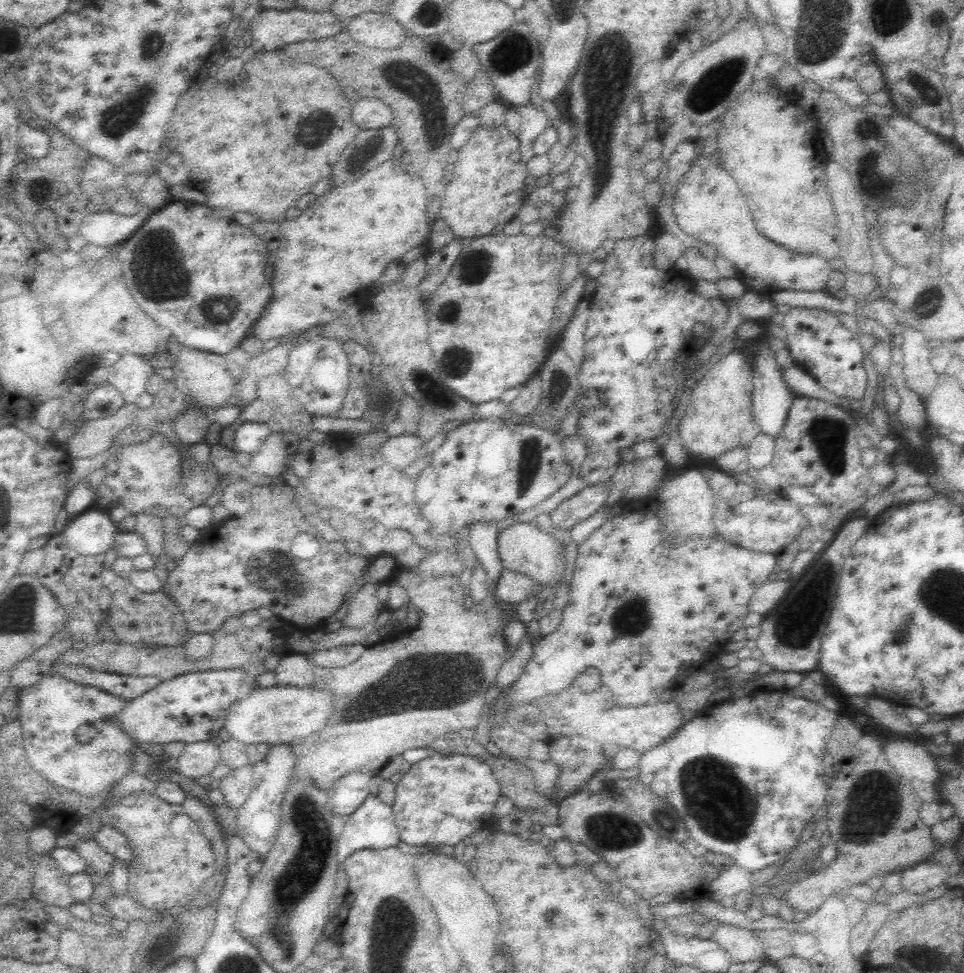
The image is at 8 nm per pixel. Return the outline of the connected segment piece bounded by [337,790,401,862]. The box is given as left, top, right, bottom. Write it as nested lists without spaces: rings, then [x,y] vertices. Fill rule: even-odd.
[[[375,790],[366,797],[366,800],[347,817],[344,832],[337,844],[337,858],[344,861],[348,855],[364,848],[383,850],[401,846],[397,824],[391,805],[380,802],[376,798]]]

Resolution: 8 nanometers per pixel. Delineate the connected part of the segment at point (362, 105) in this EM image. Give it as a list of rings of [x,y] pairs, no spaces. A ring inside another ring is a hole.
[[[368,97],[355,102],[356,104],[352,106],[352,122],[360,127],[361,133],[372,133],[374,129],[384,128],[384,126],[391,124],[392,109],[382,100]]]

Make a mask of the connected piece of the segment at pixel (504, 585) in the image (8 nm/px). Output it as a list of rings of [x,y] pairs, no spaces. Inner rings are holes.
[[[508,569],[500,573],[494,591],[496,598],[514,606],[538,593],[532,578],[524,573],[516,573]]]

